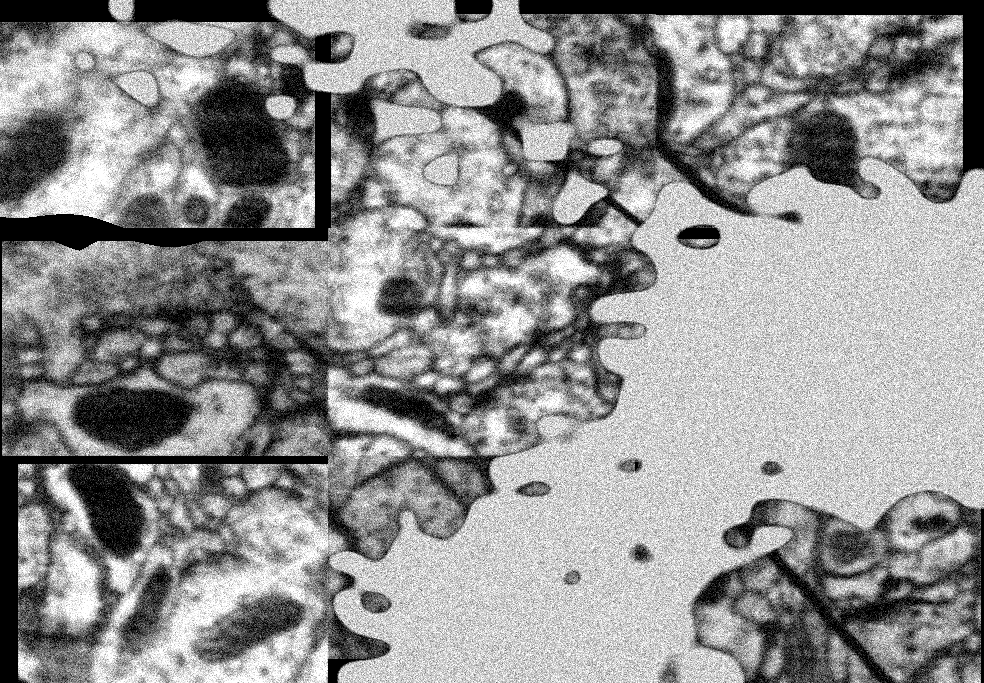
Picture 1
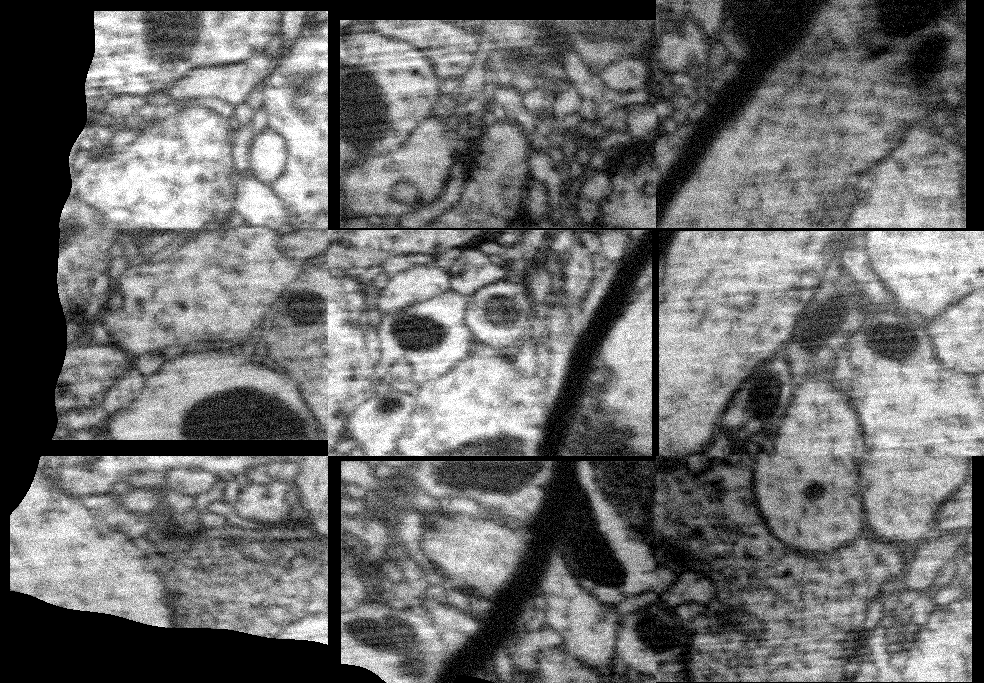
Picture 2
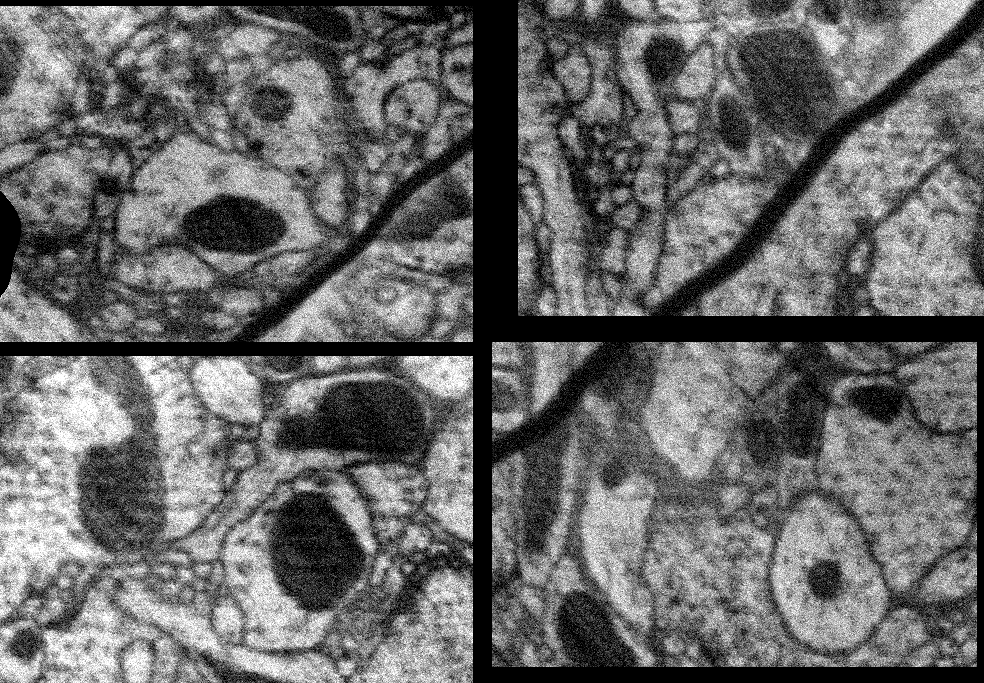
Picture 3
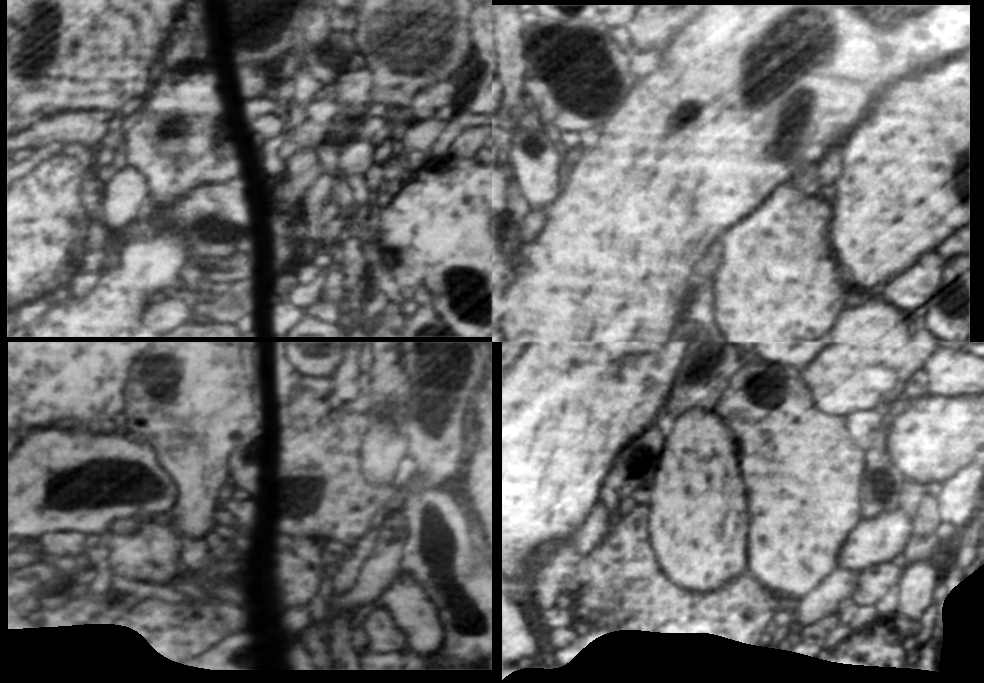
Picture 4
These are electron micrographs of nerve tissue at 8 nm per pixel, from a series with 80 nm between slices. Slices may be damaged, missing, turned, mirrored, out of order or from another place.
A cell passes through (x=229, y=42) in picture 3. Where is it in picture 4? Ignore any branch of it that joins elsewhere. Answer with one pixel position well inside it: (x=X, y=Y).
(x=167, y=314)

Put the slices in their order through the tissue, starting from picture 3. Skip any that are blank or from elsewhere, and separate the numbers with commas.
3, 1, 2, 4

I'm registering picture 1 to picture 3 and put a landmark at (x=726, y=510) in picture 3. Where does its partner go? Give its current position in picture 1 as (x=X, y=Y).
(x=606, y=168)

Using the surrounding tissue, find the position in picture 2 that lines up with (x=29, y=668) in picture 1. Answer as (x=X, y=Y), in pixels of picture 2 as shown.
(x=646, y=381)

